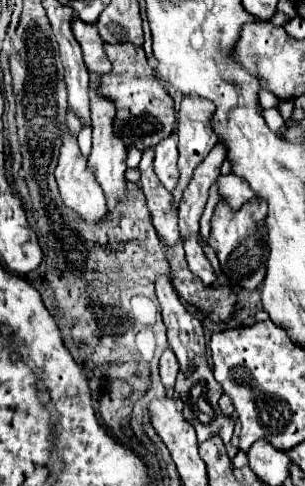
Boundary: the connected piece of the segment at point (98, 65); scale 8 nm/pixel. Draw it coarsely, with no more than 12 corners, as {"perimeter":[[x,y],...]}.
{"perimeter":[[71,23],[89,73],[103,75],[111,63],[97,27]]}

